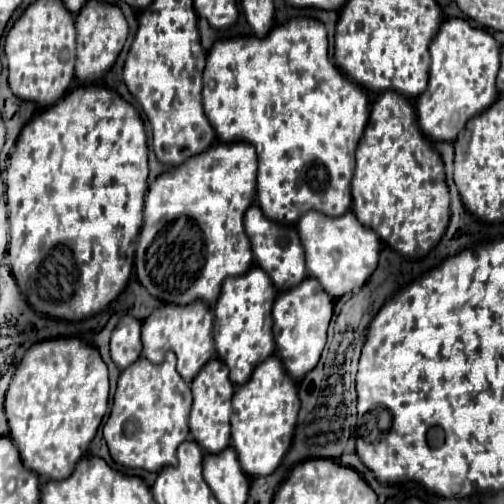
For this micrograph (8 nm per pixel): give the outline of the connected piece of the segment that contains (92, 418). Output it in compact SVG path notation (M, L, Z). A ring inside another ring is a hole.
M78 338L38 342L16 368L4 406L22 464L44 480L64 480L88 452L108 410L108 368L98 350Z

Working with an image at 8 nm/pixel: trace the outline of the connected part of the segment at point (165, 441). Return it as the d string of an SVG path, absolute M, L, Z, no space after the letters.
M174 352L166 354L164 364L152 364L146 358L136 360L132 366L128 366L118 380L118 388L114 394L114 404L110 418L104 426L104 440L110 448L110 456L116 464L126 468L142 468L148 472L160 472L164 466L176 464L176 448L180 442L184 442L190 434L188 430L188 414L192 408L192 394L190 386L182 380L182 376L176 372L176 356Z

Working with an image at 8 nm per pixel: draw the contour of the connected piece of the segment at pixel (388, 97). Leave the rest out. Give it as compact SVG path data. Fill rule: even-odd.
M394 90L378 94L356 150L352 212L392 250L406 258L424 258L442 238L450 220L450 198L440 154L420 134L416 112Z

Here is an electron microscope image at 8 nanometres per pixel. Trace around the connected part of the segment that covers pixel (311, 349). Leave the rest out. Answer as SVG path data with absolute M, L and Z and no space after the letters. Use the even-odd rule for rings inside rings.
M306 278L300 286L294 286L292 290L280 292L276 296L272 308L272 320L274 320L272 330L278 356L284 362L284 368L288 370L292 380L298 382L318 364L320 354L326 346L326 330L332 318L332 306L334 300L322 290L322 286L314 278Z

